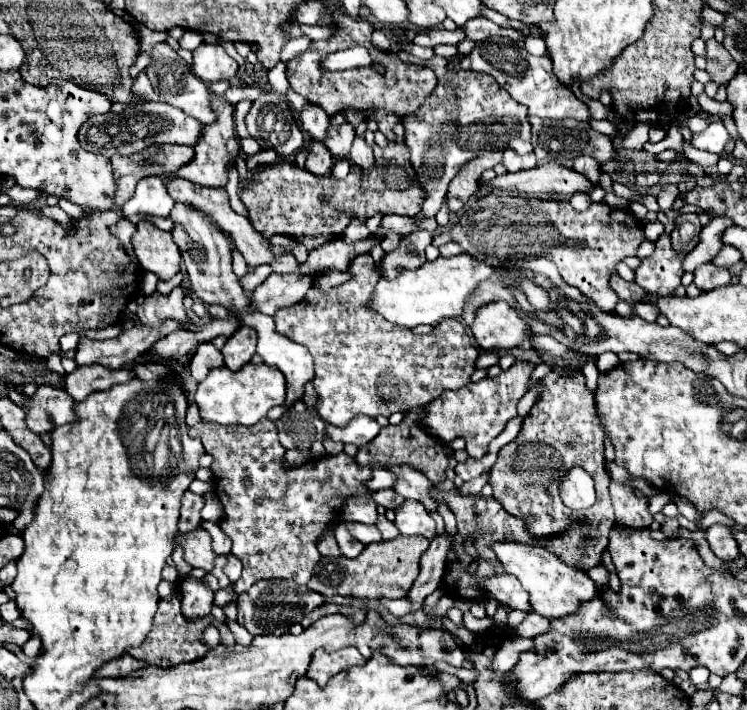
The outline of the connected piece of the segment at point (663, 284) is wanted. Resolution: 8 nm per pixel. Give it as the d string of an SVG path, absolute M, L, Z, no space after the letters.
M661 233L655 241L655 251L651 257L643 259L635 269L635 283L641 285L647 293L661 297L671 297L681 285L683 277L683 259L687 253L677 253L671 245L671 237Z

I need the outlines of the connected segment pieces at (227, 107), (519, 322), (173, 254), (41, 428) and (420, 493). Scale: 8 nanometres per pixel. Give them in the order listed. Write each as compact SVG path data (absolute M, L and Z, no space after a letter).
M211 95L211 107L217 113L217 121L213 125L205 125L201 139L195 145L195 155L193 161L185 163L179 167L179 171L173 177L189 179L197 185L205 187L225 187L229 181L229 171L235 167L235 161L241 157L241 147L239 147L239 137L235 133L235 121L233 121L233 105L225 101L225 97Z
M493 301L477 309L471 331L483 353L503 353L529 339L529 325L505 301Z
M139 221L131 243L141 269L155 273L161 281L169 281L179 273L181 255L171 239L171 233L157 229L149 221Z
M37 387L35 395L31 395L23 409L27 413L27 427L35 433L45 433L53 427L77 421L75 399L63 387Z
M409 465L391 467L391 471L395 471L395 475L397 475L397 481L395 481L393 489L395 489L401 497L405 497L405 499L413 499L413 501L423 503L425 509L431 513L431 517L437 521L437 531L443 533L443 531L445 531L445 525L443 525L441 515L437 513L437 501L435 501L433 495L431 495L433 483L427 481L425 475L421 475L419 471L411 469Z

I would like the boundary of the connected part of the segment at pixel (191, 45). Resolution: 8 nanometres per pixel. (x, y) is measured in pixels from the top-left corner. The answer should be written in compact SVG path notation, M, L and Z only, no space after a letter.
M185 31L185 33L183 33L183 37L179 39L179 45L181 45L183 49L187 49L187 51L193 51L201 41L203 41L203 35L201 35L201 33Z

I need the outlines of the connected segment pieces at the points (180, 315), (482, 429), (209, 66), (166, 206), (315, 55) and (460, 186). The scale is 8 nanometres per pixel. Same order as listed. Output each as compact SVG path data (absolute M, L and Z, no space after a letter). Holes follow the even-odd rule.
M175 287L169 295L153 293L145 297L143 305L139 305L137 317L141 319L143 325L149 325L149 327L159 327L163 321L175 319L181 323L181 329L189 329L191 321L183 309L183 299L185 299L183 287Z
M515 361L507 371L501 371L493 379L469 383L457 391L445 391L423 409L423 417L419 419L421 427L445 443L463 437L467 441L469 457L481 459L487 453L489 443L505 429L505 423L517 415L517 403L527 393L533 367L535 365L529 361Z
M201 43L193 51L193 71L205 83L213 83L217 79L231 79L237 73L237 61L225 53L221 45Z
M145 177L137 183L135 195L121 207L125 219L135 215L141 217L169 217L173 209L173 199L169 197L161 177Z
M335 13L337 21L331 23L338 31L338 35L327 39L327 41L315 41L305 53L299 57L291 59L287 65L287 77L291 83L291 89L305 97L313 105L321 105L329 117L335 113L341 113L345 109L357 109L357 111L369 111L369 109L385 109L395 115L409 115L417 111L427 97L433 93L437 85L437 75L429 67L421 65L407 64L402 62L398 55L391 52L381 51L370 42L370 37L374 31L371 23L363 19L351 19L349 15ZM359 44L369 48L369 53L375 64L385 68L385 75L377 73L375 69L349 69L349 71L337 71L329 73L319 67L319 61L331 53L333 49L342 50L346 46Z
M496 151L471 159L459 169L459 173L449 183L449 193L447 193L449 211L457 213L467 203L467 199L477 191L477 179L481 177L483 171L492 168L492 164L496 164ZM494 153L495 161L492 159Z

